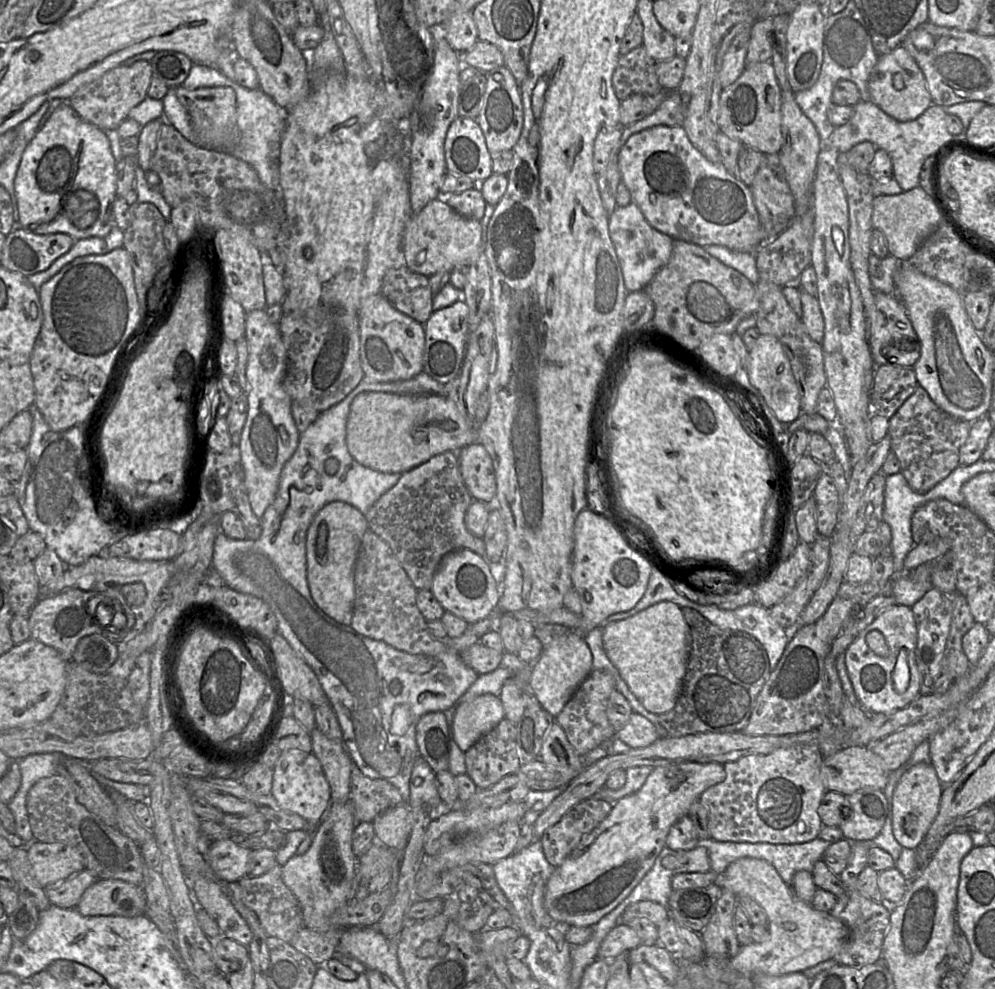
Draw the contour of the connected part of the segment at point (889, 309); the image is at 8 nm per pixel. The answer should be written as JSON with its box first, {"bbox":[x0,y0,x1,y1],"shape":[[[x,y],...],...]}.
{"bbox":[869,292,920,368],"shape":[[[875,292],[875,311],[869,324],[869,346],[875,366],[893,364],[913,368],[920,358],[920,343],[907,310],[896,294]]]}

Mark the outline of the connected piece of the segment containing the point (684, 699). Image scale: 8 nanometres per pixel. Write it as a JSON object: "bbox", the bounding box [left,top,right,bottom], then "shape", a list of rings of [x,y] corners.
{"bbox":[658,607,771,737],"shape":[[[689,607],[681,611],[691,635],[690,654],[678,700],[670,711],[658,715],[658,721],[670,737],[741,732],[771,673],[767,653],[747,632],[721,629]]]}

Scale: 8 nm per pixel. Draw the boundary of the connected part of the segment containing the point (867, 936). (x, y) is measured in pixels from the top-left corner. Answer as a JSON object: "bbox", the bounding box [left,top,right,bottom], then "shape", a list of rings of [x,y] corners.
{"bbox":[829,842,892,967],"shape":[[[852,842],[851,857],[847,867],[839,875],[845,887],[845,894],[837,898],[835,907],[829,912],[841,920],[849,928],[850,935],[843,948],[833,957],[837,962],[852,966],[863,967],[874,964],[882,956],[882,946],[885,934],[890,924],[892,908],[885,902],[876,902],[861,894],[856,887],[857,879],[862,870],[868,865],[868,851],[870,846],[866,842]]]}

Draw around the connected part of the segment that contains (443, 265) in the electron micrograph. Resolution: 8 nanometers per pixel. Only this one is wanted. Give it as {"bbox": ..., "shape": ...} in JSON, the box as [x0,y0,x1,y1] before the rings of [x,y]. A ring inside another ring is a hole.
{"bbox":[403,197,484,277],"shape":[[[439,197],[413,214],[403,235],[403,262],[412,271],[431,277],[438,272],[451,272],[460,265],[471,265],[484,251],[481,222],[453,210]]]}

